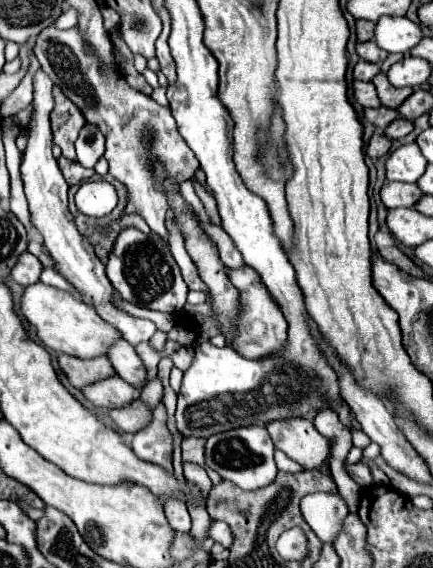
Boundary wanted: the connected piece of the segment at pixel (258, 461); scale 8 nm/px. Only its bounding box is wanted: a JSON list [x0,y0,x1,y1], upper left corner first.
[206,426,278,490]

